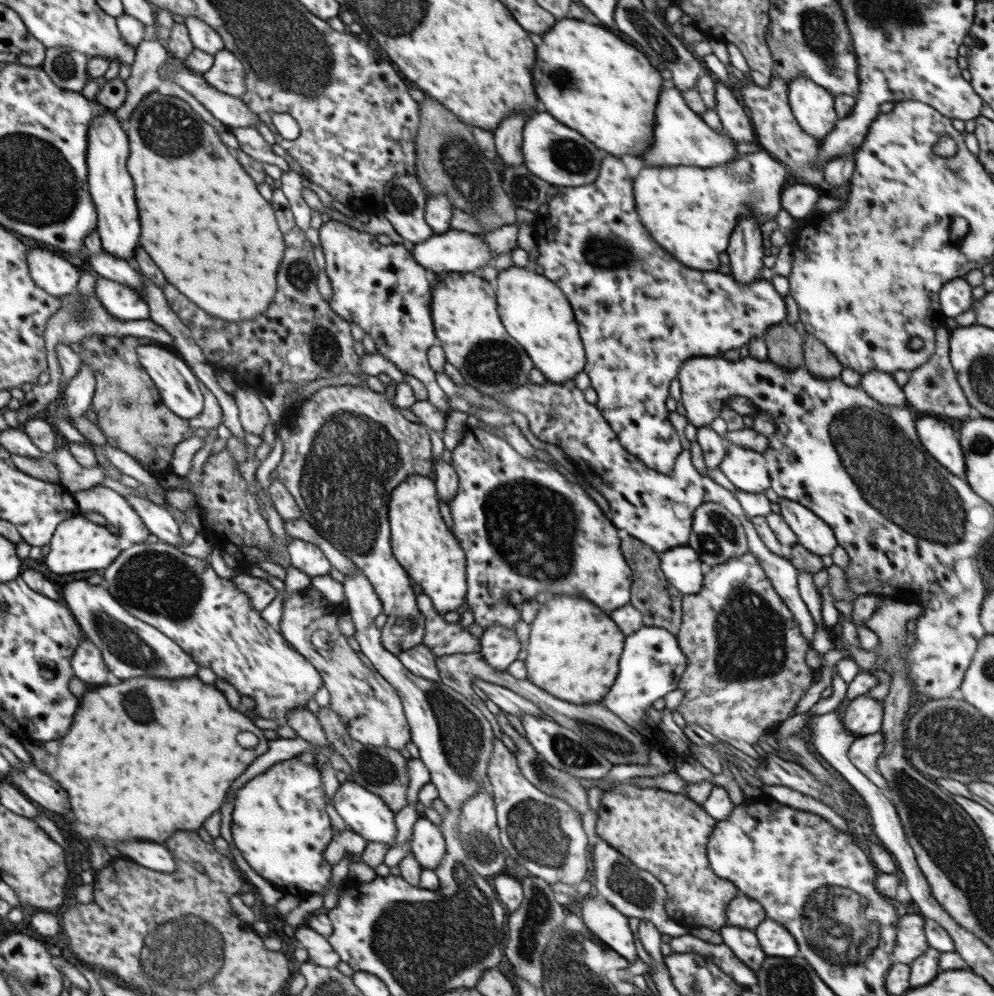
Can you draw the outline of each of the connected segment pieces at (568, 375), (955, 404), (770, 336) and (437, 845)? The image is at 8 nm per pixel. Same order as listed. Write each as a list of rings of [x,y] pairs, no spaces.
[[[510,266],[496,278],[495,297],[498,298],[500,320],[504,322],[508,334],[518,340],[548,381],[566,383],[574,380],[578,372],[586,370],[585,348],[574,311],[556,284],[525,267]]]
[[[946,326],[938,327],[935,334],[935,349],[924,364],[911,371],[908,382],[902,387],[907,404],[920,412],[936,412],[950,418],[965,420],[975,415],[974,408],[968,402],[963,388],[957,379],[957,372],[951,365],[949,357],[949,336],[951,331]]]
[[[782,322],[769,327],[763,337],[767,346],[767,358],[780,368],[805,366],[803,341],[794,325]]]
[[[421,816],[413,826],[411,852],[422,868],[435,870],[446,852],[446,841],[439,826]]]

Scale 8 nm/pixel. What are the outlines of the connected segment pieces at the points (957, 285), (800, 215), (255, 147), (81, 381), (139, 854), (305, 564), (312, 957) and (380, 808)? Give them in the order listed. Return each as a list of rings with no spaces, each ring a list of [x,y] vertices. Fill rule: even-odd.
[[[965,278],[950,280],[939,290],[939,303],[941,312],[947,317],[955,318],[958,314],[970,310],[972,299],[972,288]]]
[[[795,181],[787,183],[779,195],[779,208],[788,212],[795,220],[804,219],[814,212],[814,207],[820,199],[816,189],[812,185],[805,185]]]
[[[256,127],[233,129],[232,132],[238,139],[240,150],[248,154],[248,156],[252,156],[262,164],[277,166],[282,172],[290,172],[286,158],[284,156],[280,157],[273,152],[273,146],[270,146],[264,140]]]
[[[82,363],[82,370],[65,386],[64,400],[67,409],[64,416],[69,421],[87,416],[88,408],[91,408],[95,384],[96,379],[91,366]]]
[[[128,842],[128,844],[120,844],[118,850],[121,854],[126,854],[126,858],[152,871],[170,874],[176,870],[174,857],[162,843]]]
[[[292,539],[288,542],[287,551],[291,564],[305,572],[309,577],[329,574],[332,567],[331,562],[318,545]]]
[[[309,926],[304,928],[296,927],[295,938],[308,952],[308,961],[310,963],[324,968],[336,969],[338,962],[341,961],[340,956],[332,948],[327,937],[318,934]]]
[[[357,782],[341,783],[338,791],[334,794],[334,807],[353,832],[360,834],[367,842],[376,841],[380,844],[389,844],[390,848],[393,848],[397,842],[395,812],[392,812],[376,793],[368,791],[367,788],[360,786]]]

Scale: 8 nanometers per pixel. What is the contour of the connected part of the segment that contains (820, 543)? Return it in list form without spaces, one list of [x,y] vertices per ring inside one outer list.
[[[782,499],[779,505],[782,518],[804,548],[818,556],[826,556],[839,545],[832,528],[809,508],[788,499]]]

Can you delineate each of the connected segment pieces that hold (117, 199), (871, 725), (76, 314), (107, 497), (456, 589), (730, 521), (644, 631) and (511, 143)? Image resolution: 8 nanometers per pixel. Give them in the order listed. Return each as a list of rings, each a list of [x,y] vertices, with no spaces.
[[[103,108],[103,114],[94,120],[90,128],[90,147],[87,151],[87,165],[90,174],[90,192],[98,214],[98,226],[101,245],[106,252],[130,262],[134,259],[134,250],[140,238],[138,208],[134,200],[134,186],[128,174],[127,163],[130,144],[126,127],[121,124],[113,109]]]
[[[868,695],[858,696],[846,706],[842,723],[849,732],[862,737],[881,732],[883,705]]]
[[[80,293],[72,296],[65,296],[61,299],[61,307],[54,315],[51,316],[47,323],[47,349],[48,349],[48,372],[53,376],[54,383],[59,379],[60,368],[58,367],[57,354],[55,348],[57,344],[80,344],[85,338],[93,334],[100,336],[132,336],[134,338],[149,338],[155,343],[163,345],[172,345],[173,336],[159,324],[156,324],[152,319],[146,320],[118,320],[115,319],[102,306],[96,294],[90,298],[83,297]]]
[[[100,484],[79,490],[73,497],[79,506],[79,514],[87,511],[102,514],[118,528],[119,535],[128,545],[148,542],[151,531],[126,497]]]
[[[410,475],[392,492],[388,509],[391,547],[396,560],[408,576],[420,584],[422,592],[433,602],[438,614],[455,612],[467,595],[467,558],[458,539],[448,529],[438,507],[437,488],[432,479]]]
[[[705,502],[694,511],[688,546],[693,548],[700,560],[708,566],[718,566],[735,556],[749,552],[747,534],[743,524],[727,508],[715,502]]]
[[[644,625],[638,632],[626,636],[626,644],[624,644],[624,652],[620,658],[620,672],[618,678],[614,682],[614,686],[610,688],[610,692],[606,694],[606,698],[602,700],[606,704],[609,711],[614,712],[617,717],[620,717],[626,724],[633,726],[635,729],[640,725],[640,721],[646,723],[646,709],[652,707],[652,703],[659,698],[664,698],[669,692],[678,688],[681,684],[682,674],[686,668],[686,656],[678,645],[676,635],[671,634],[664,628],[656,626]]]
[[[516,114],[506,118],[500,128],[494,132],[494,141],[497,155],[502,159],[501,168],[514,167],[524,163],[522,155],[522,128],[526,124],[526,116]]]

